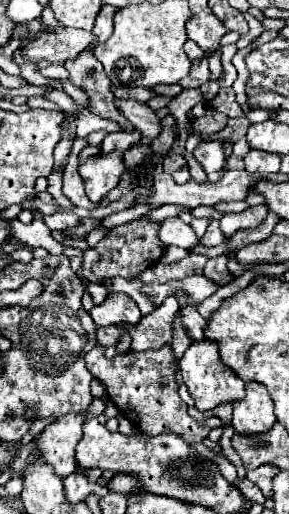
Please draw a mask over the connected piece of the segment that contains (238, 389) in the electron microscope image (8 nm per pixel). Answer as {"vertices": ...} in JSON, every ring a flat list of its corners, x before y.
{"vertices":[[192,341,192,345,188,347,188,351,184,353,184,357,178,363,180,373,184,377,184,385,188,387,192,399,194,399,194,407,198,411,210,411,218,405,224,403,236,403,240,399,244,399,244,383,240,383,240,379,236,379,236,375,232,375,232,369,228,369,218,355,218,345,212,341]]}

